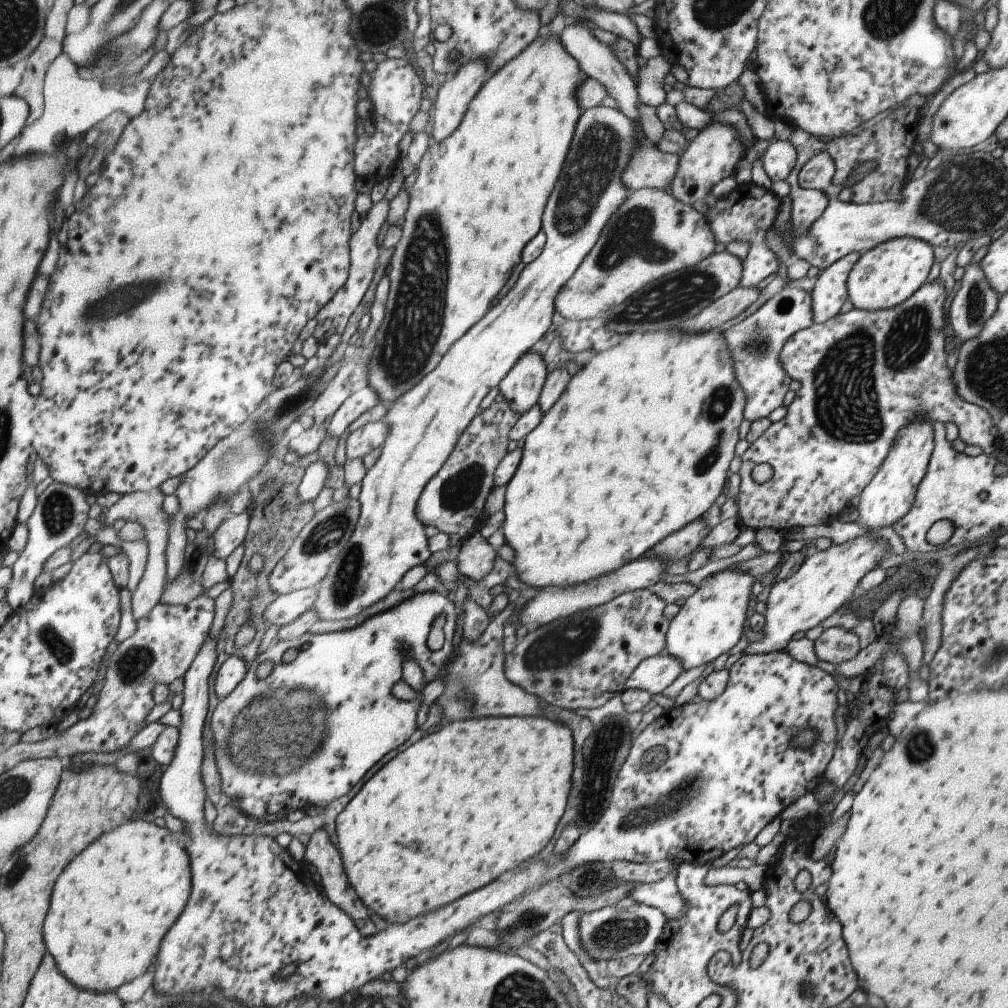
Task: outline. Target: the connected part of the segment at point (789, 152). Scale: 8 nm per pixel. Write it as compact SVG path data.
M776 139L766 148L761 160L771 182L786 181L792 168L796 166L797 150L789 139Z

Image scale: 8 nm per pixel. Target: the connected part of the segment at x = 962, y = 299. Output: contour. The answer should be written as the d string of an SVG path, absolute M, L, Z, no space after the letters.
M970 262L965 267L960 289L956 292L947 314L954 336L963 343L976 338L995 313L998 301L998 292L990 288L980 268L980 262Z

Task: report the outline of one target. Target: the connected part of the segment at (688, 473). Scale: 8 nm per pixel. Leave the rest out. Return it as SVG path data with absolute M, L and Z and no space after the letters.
M675 327L668 330L634 331L625 335L626 338L622 338L614 348L596 351L590 362L570 378L556 404L542 416L536 428L525 436L520 464L506 485L503 506L505 520L502 527L505 542L514 550L512 564L520 580L532 588L576 586L641 559L664 538L701 518L726 490L730 464L735 456L734 447L739 441L738 430L744 420L746 394L734 374L734 358L730 356L724 334L719 329L688 334Z

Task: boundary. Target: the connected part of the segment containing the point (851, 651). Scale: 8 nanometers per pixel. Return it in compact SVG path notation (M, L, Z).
M840 626L824 629L815 640L814 652L818 659L836 665L852 660L860 651L858 636Z

